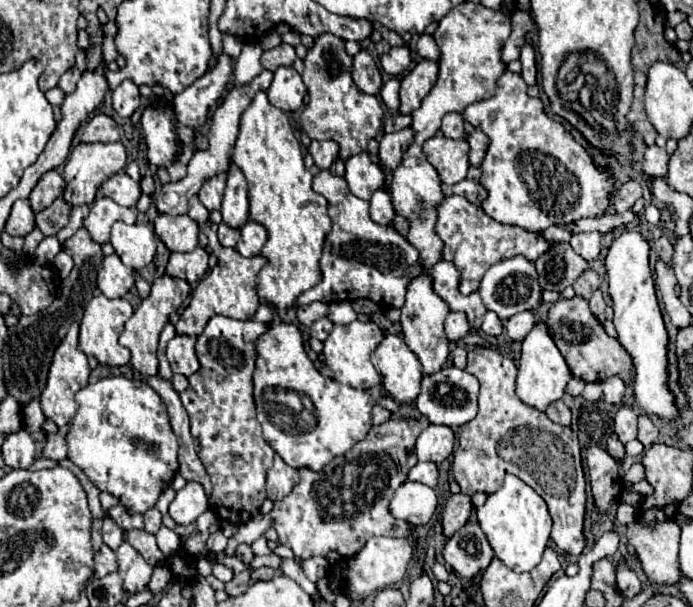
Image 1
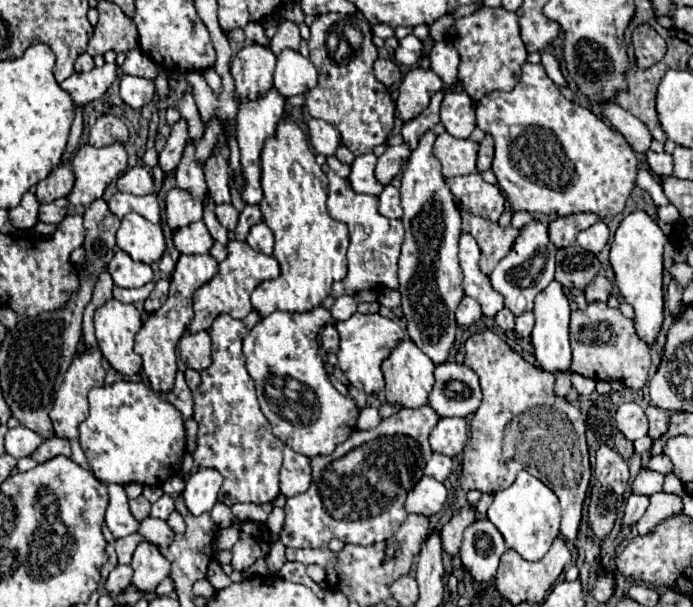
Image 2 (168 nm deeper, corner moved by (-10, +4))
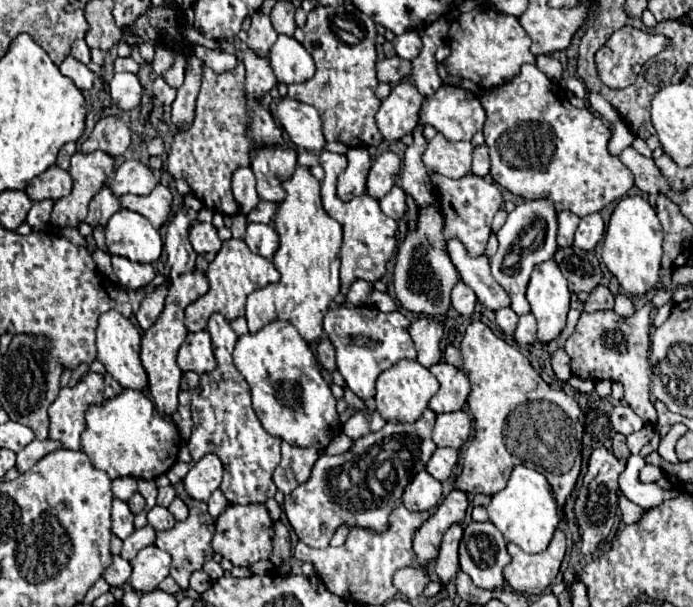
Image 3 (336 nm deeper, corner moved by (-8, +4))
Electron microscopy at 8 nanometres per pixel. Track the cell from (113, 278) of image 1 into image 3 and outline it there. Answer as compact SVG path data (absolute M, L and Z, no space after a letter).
M116 255L112 257L112 269L114 269L114 275L118 277L118 281L124 287L130 287L130 289L140 289L140 287L148 285L156 277L152 265L132 263L130 259L116 257Z

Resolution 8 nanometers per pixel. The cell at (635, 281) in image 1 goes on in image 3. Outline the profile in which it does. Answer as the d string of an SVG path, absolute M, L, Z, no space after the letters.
M640 195L624 197L612 211L604 245L602 261L610 273L620 281L624 293L628 295L646 295L656 287L662 259L662 225L656 217L654 207Z

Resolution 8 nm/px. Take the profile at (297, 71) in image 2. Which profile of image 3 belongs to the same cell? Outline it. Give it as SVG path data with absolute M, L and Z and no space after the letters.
M278 35L278 41L270 49L270 65L278 77L278 81L302 83L314 75L314 61L312 55L298 43L294 37Z

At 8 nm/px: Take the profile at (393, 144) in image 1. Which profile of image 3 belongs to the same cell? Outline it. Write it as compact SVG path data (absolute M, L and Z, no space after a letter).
M392 151L382 153L378 159L374 159L370 167L366 193L370 197L382 199L396 185L398 175L400 175L400 157Z

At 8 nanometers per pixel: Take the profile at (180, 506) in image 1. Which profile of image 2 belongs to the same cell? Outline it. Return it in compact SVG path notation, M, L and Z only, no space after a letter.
M200 469L188 481L184 489L184 503L192 515L212 511L216 505L216 495L222 487L222 475L214 469Z

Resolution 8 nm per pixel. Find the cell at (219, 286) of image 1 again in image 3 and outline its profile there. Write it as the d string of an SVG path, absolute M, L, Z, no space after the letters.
M228 239L228 241L222 243L222 249L218 251L216 259L210 263L210 267L206 271L206 277L208 277L208 283L210 283L208 293L186 307L184 325L186 325L188 331L206 329L208 317L212 313L222 313L228 321L234 321L236 317L242 317L246 297L256 289L262 289L270 283L276 283L280 279L280 273L276 271L272 261L264 259L262 255L252 253L242 239Z

